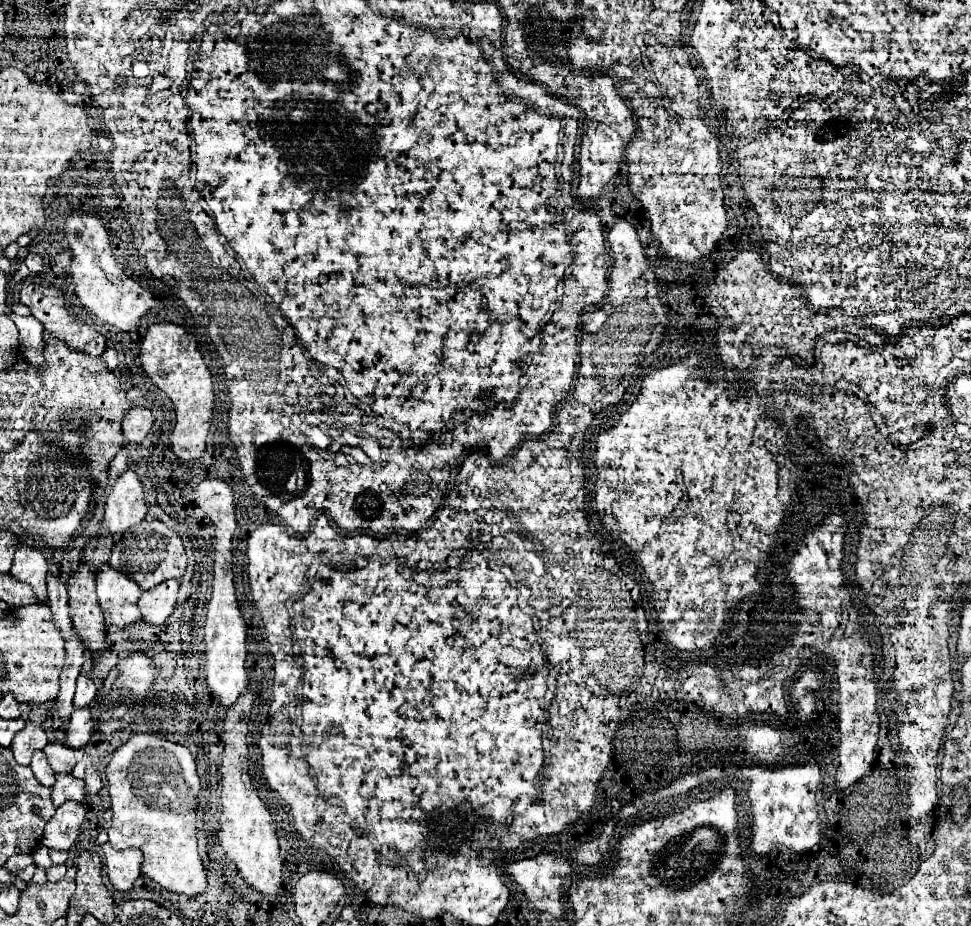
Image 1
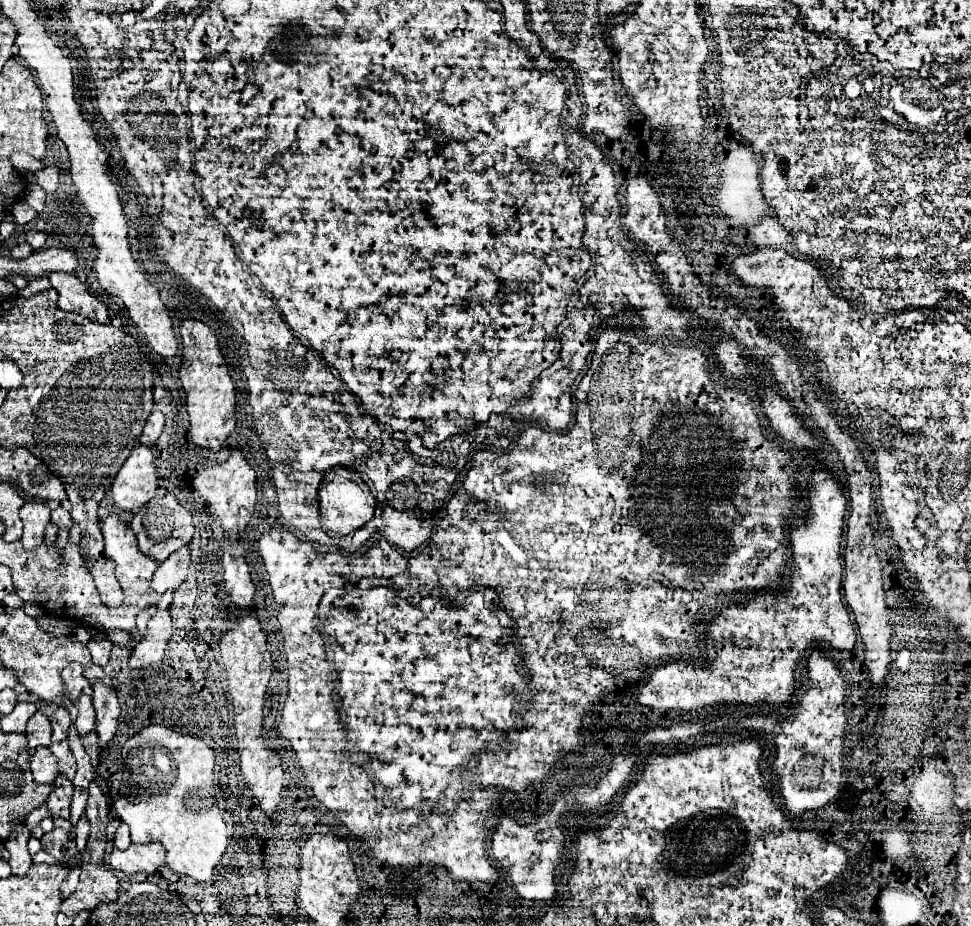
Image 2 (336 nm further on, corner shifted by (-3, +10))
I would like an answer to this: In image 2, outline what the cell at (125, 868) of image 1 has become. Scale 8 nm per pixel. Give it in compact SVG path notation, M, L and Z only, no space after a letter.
M158 842L152 844L130 844L126 850L114 848L110 854L110 868L124 874L154 874L164 864L164 846Z

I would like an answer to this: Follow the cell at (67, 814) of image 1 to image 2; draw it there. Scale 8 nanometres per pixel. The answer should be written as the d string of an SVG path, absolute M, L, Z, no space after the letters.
M62 774L54 780L54 790L46 800L48 812L52 818L70 818L70 802L72 802L72 782L66 780Z

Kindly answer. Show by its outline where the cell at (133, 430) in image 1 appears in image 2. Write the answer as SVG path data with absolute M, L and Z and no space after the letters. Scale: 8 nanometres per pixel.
M152 412L152 414L148 416L148 420L146 420L146 426L144 426L144 432L142 432L142 434L144 434L150 442L154 442L154 440L160 436L162 426L164 426L164 414L162 414L162 412Z

